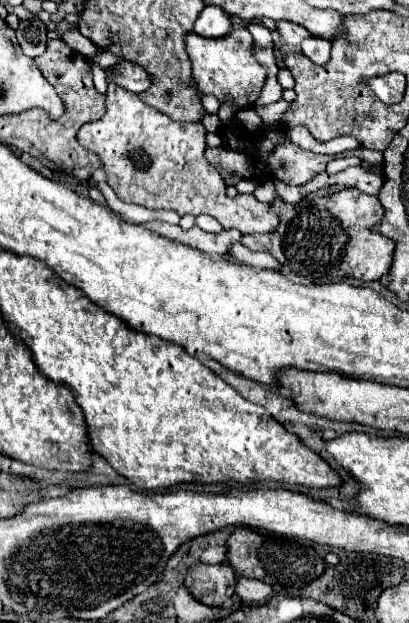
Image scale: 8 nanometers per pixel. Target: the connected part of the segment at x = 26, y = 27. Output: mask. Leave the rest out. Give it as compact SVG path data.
M23 21L17 29L17 41L23 53L35 59L47 49L47 29L39 21Z

